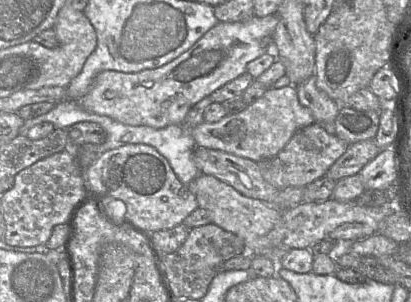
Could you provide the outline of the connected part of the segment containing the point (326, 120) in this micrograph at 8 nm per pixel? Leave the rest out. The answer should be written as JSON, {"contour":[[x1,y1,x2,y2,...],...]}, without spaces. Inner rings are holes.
{"contour":[[315,73,296,85,295,89,299,102,309,109,315,123,319,123,329,134,335,135,333,122,341,105,316,86]]}

